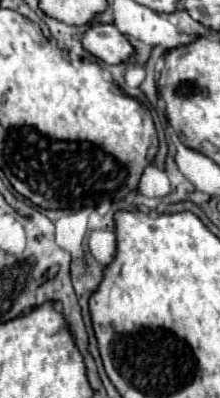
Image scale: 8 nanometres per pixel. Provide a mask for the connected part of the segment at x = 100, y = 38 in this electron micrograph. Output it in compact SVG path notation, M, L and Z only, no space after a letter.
M113 24L89 26L81 42L87 52L107 64L121 64L133 54L133 46Z

